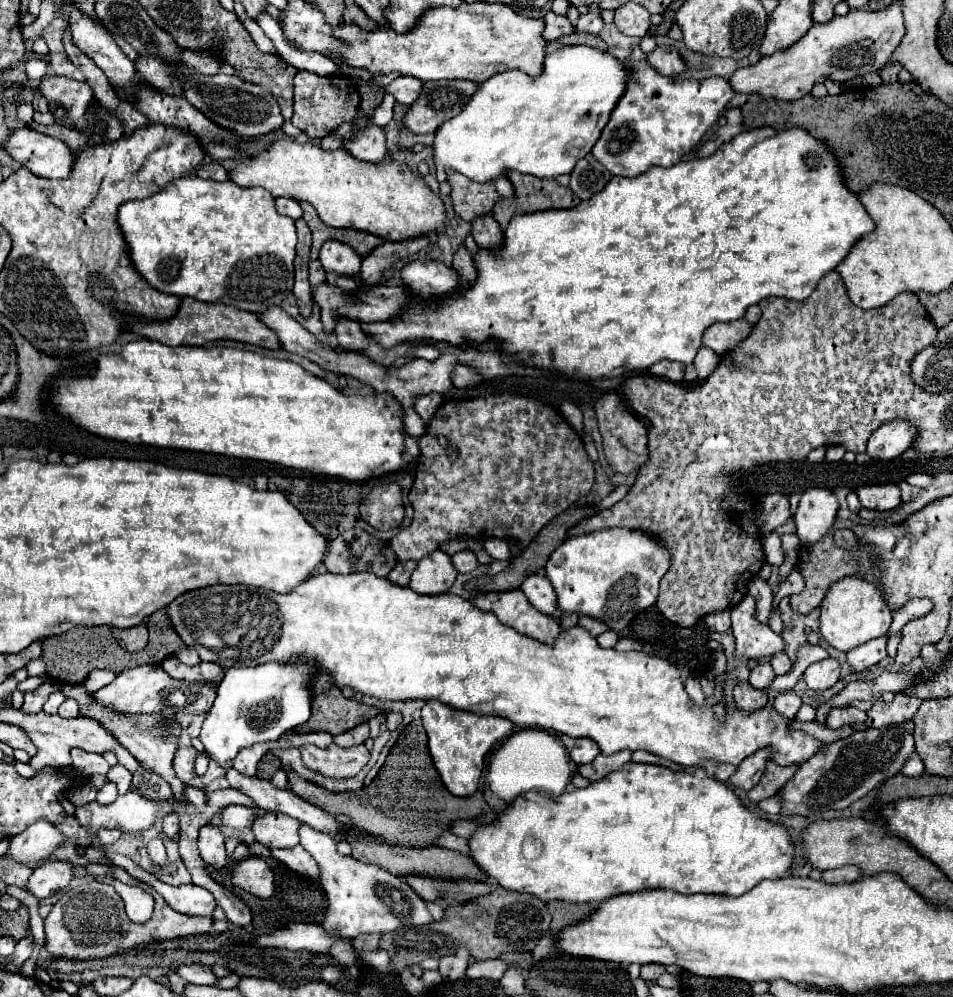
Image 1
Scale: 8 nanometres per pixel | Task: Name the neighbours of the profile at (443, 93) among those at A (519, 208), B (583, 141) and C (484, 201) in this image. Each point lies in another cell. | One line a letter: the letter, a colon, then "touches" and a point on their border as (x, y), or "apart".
A: apart
B: touches (458, 112)
C: apart

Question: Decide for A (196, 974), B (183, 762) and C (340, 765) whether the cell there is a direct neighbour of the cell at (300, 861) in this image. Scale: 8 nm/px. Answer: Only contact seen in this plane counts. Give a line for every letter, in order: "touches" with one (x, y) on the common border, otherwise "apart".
A: apart
B: apart
C: apart

